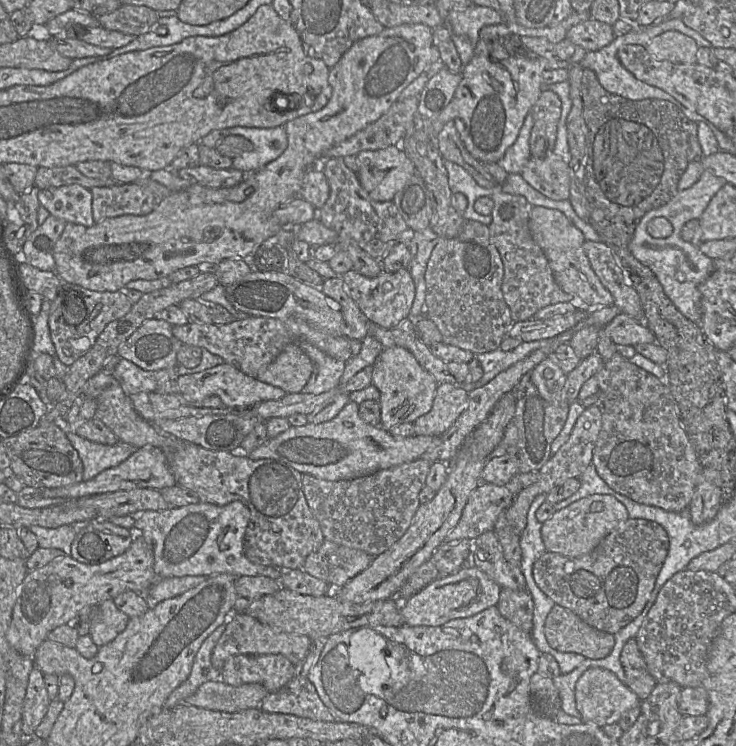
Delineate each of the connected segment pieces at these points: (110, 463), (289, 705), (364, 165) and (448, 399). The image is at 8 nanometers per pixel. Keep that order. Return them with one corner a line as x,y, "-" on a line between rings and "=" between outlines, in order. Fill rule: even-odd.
66,433
83,464
83,481
94,478
102,471
115,467
136,452
137,448
123,442
104,445
92,442
76,433
=
294,677
280,690
268,693
259,708
268,713
333,722
334,715
320,700
308,677
=
400,145
362,151
356,158
359,181
377,202
393,201
396,193
417,174
414,163
=
439,383
431,410
414,422
416,435
442,436
464,412
469,393
459,385

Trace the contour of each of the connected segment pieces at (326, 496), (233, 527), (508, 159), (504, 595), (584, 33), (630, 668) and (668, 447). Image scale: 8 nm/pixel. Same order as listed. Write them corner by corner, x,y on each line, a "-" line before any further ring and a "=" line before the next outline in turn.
420,458
351,480
329,481
303,474
302,488
326,540
376,557
394,544
411,523
421,505
418,497
431,464
=
233,501
224,506
202,503
184,507
170,507
163,511
144,511
135,517
134,534
141,535
153,549
153,569
157,579
182,576
210,576
226,573
234,577
266,576
278,580
282,570
268,565
252,563
244,554
244,535
249,523
250,511
240,501
=
532,111
527,114
516,141
506,150
498,161
509,174
520,174
530,159
530,135
534,126
=
501,588
497,608
516,627
531,634
533,628
533,599
529,591
=
590,18
572,27
565,39
588,52
604,48
614,37
613,25
=
635,638
625,643
620,661
625,672
626,685
640,700
648,698
657,682
650,674
=
601,327
598,331
596,353
598,353
598,355
602,358
604,368
607,369
610,376
609,388
606,392
600,394
600,402
598,404
602,410
602,427
599,432
598,439
592,455
592,464
595,466
598,475
614,491
630,498
631,500
637,503
656,506
670,512
686,511
692,501
695,489
700,482
700,477
702,477
702,466
698,459
695,448
690,442
689,437
681,424
677,404
674,400
672,393
670,392
669,386
663,383
662,380
653,376
651,373
634,365
626,358
623,358
616,350
616,344
614,344
610,337
607,336
604,327

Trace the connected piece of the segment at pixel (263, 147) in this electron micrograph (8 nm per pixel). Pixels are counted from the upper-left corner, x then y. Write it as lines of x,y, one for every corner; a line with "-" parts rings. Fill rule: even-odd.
284,126
274,128
232,127
229,135
240,135
251,141
253,151
243,152
232,159
230,169
252,174
277,159
287,148
287,134

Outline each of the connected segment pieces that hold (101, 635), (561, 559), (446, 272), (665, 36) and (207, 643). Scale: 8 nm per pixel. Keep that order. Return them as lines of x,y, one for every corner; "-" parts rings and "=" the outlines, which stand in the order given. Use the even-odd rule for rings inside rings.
106,600
95,607
89,620
89,634
98,647
104,646
125,630
129,619
113,600
=
629,518
607,534
591,552
583,556
570,557
545,551
534,563
533,577
538,587
556,604
569,609
588,625
614,635
643,611
650,599
668,549
669,537
661,525
645,519
=
466,220
461,233
455,238
440,238
428,260
425,271
427,318
435,323
442,342
473,354
487,353
500,347
514,323
502,293
504,275
500,254
491,242
489,228
481,222
=
675,30
657,35
646,46
649,54
657,60
683,64
698,64
698,48
693,38
=
225,624
218,626
202,643
196,653
188,678
168,696
163,708
173,708
182,704
204,682
220,680
220,671
211,663
212,651
225,631

